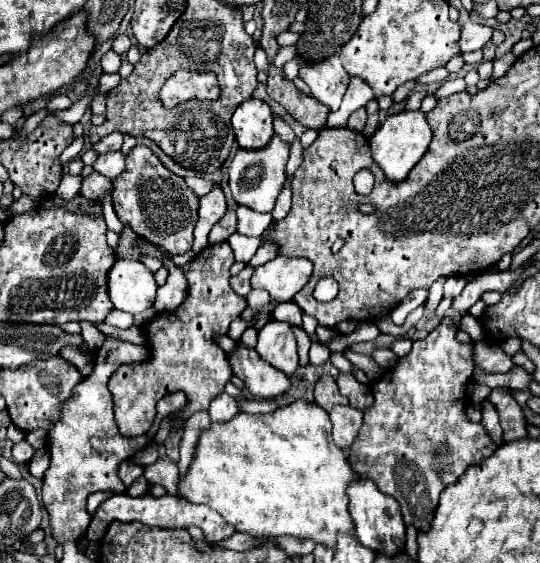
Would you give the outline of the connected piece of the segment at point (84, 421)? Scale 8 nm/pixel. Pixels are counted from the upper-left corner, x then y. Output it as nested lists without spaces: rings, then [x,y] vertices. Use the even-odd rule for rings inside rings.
[[[108,335],[102,343],[102,349],[94,353],[92,373],[74,387],[74,393],[70,395],[70,399],[62,403],[60,419],[54,421],[54,425],[48,429],[50,467],[46,469],[42,479],[42,503],[50,515],[50,533],[58,545],[64,545],[66,541],[78,543],[84,537],[92,519],[86,511],[86,497],[96,491],[124,493],[126,485],[116,475],[118,465],[130,459],[138,449],[144,449],[146,445],[152,443],[158,431],[158,423],[168,413],[174,413],[186,407],[188,399],[182,391],[168,393],[158,401],[158,413],[148,433],[144,433],[142,437],[134,437],[132,441],[120,435],[114,423],[112,397],[110,397],[110,391],[106,389],[108,377],[120,365],[140,363],[148,357],[150,357],[150,350],[144,345],[134,345],[130,341]]]

